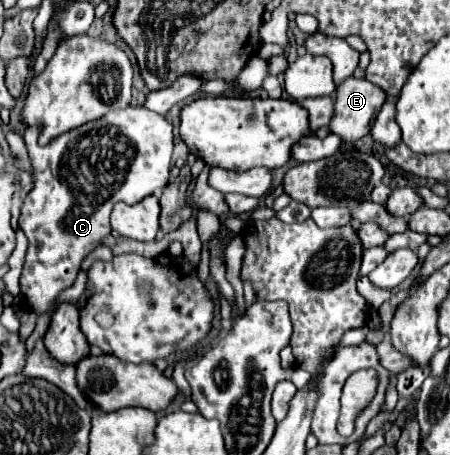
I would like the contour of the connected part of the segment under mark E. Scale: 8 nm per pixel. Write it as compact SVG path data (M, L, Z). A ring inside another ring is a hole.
M350 76L336 90L336 114L330 130L344 142L354 142L366 136L372 128L372 118L386 102L386 92L364 78Z

